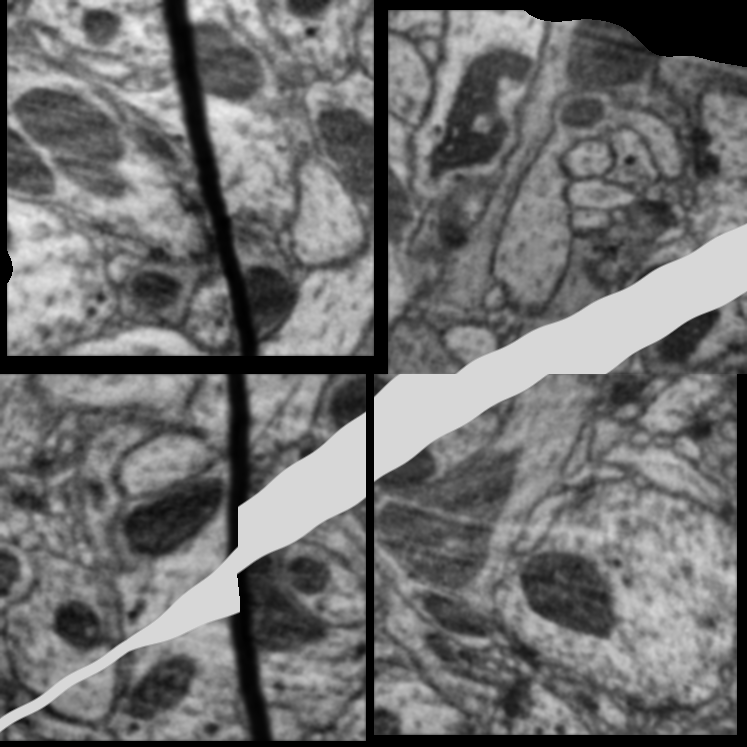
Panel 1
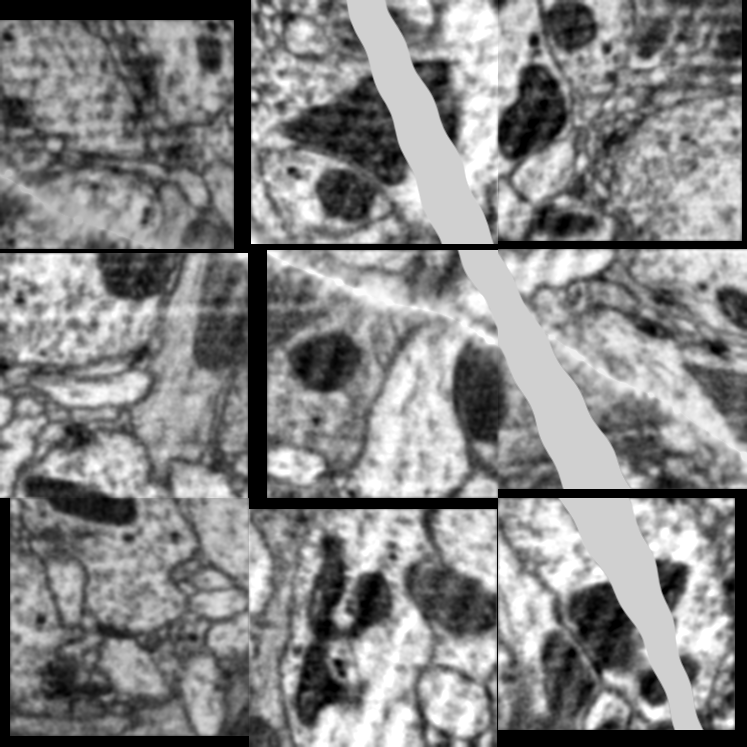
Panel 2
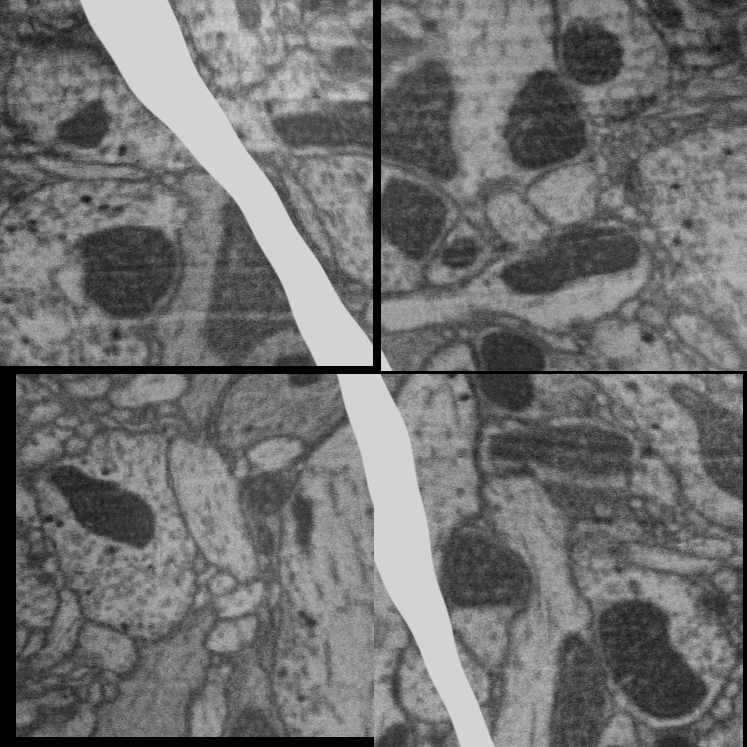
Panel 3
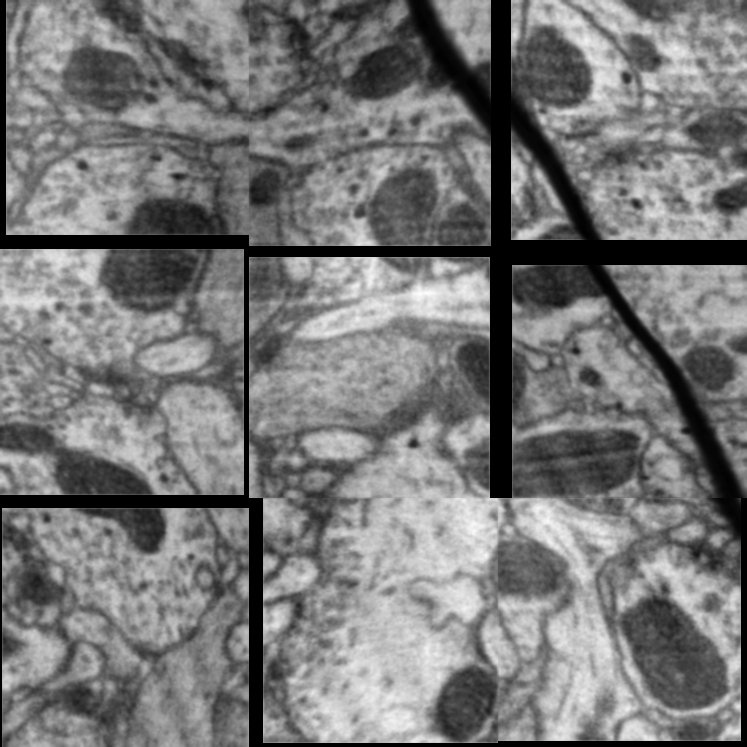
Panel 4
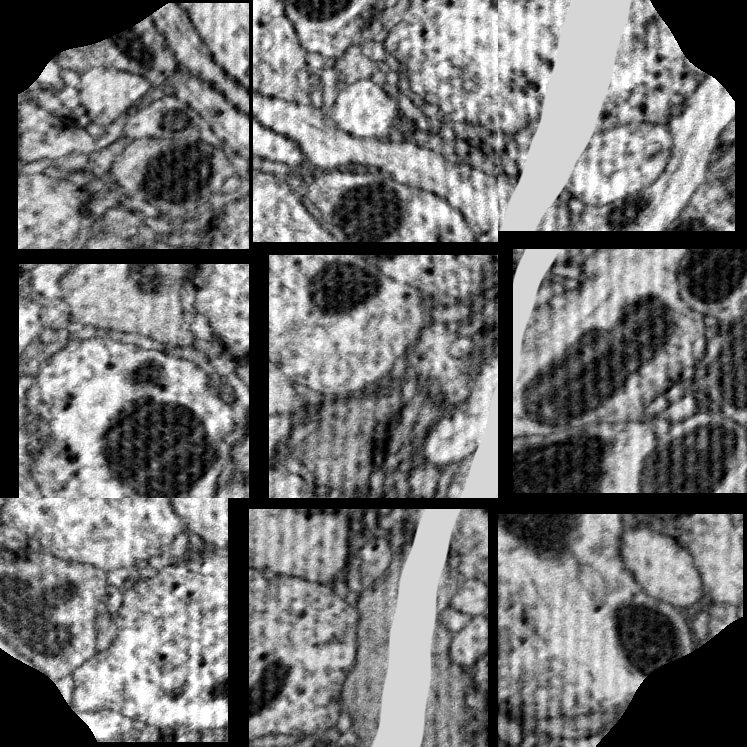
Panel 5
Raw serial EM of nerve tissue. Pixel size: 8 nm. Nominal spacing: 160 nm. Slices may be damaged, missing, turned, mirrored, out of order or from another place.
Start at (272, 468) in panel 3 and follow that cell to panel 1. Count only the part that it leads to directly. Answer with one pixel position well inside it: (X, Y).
(477, 347)

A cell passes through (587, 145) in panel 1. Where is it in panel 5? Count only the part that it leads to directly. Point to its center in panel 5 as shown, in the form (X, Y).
(470, 643)

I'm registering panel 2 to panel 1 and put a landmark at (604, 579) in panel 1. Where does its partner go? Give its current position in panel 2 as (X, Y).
(93, 274)

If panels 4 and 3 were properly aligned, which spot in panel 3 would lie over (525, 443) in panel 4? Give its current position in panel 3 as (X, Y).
(516, 427)

